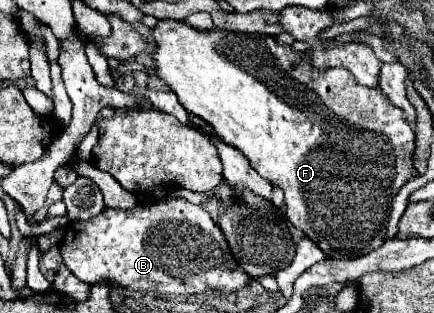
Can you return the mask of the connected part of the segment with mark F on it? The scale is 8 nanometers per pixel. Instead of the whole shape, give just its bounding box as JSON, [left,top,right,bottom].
[152,18,414,260]

